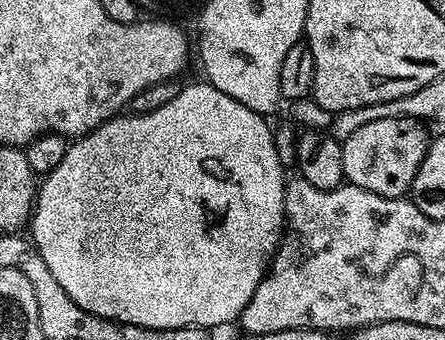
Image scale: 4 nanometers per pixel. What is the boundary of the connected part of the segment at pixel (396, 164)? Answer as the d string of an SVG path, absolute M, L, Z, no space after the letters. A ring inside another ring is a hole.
M389 117L371 121L353 130L349 138L341 141L343 146L343 175L346 183L357 186L361 190L369 190L373 194L381 194L385 198L403 198L411 191L411 183L427 153L429 135L420 121L413 117Z

